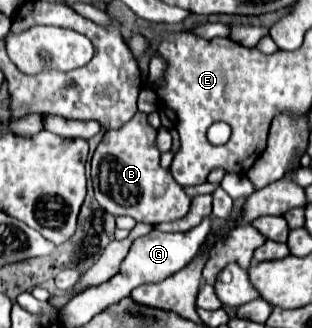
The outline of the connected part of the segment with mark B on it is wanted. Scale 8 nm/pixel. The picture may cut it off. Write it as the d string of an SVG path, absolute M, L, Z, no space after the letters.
M136 112L118 130L108 130L92 158L92 182L98 204L112 216L132 216L136 222L160 224L186 216L192 198L168 170L160 166L160 152L154 146L156 130L148 126L146 114Z

